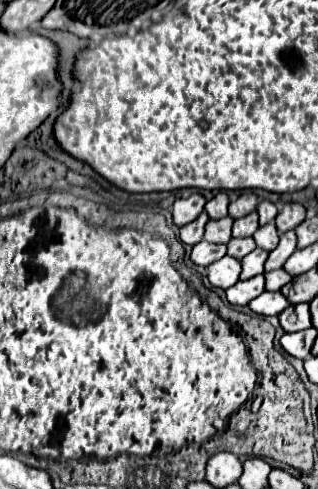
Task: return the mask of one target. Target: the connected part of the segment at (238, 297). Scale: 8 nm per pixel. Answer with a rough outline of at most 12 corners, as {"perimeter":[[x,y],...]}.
{"perimeter":[[265,276],[239,280],[227,300],[245,306],[265,290]]}

